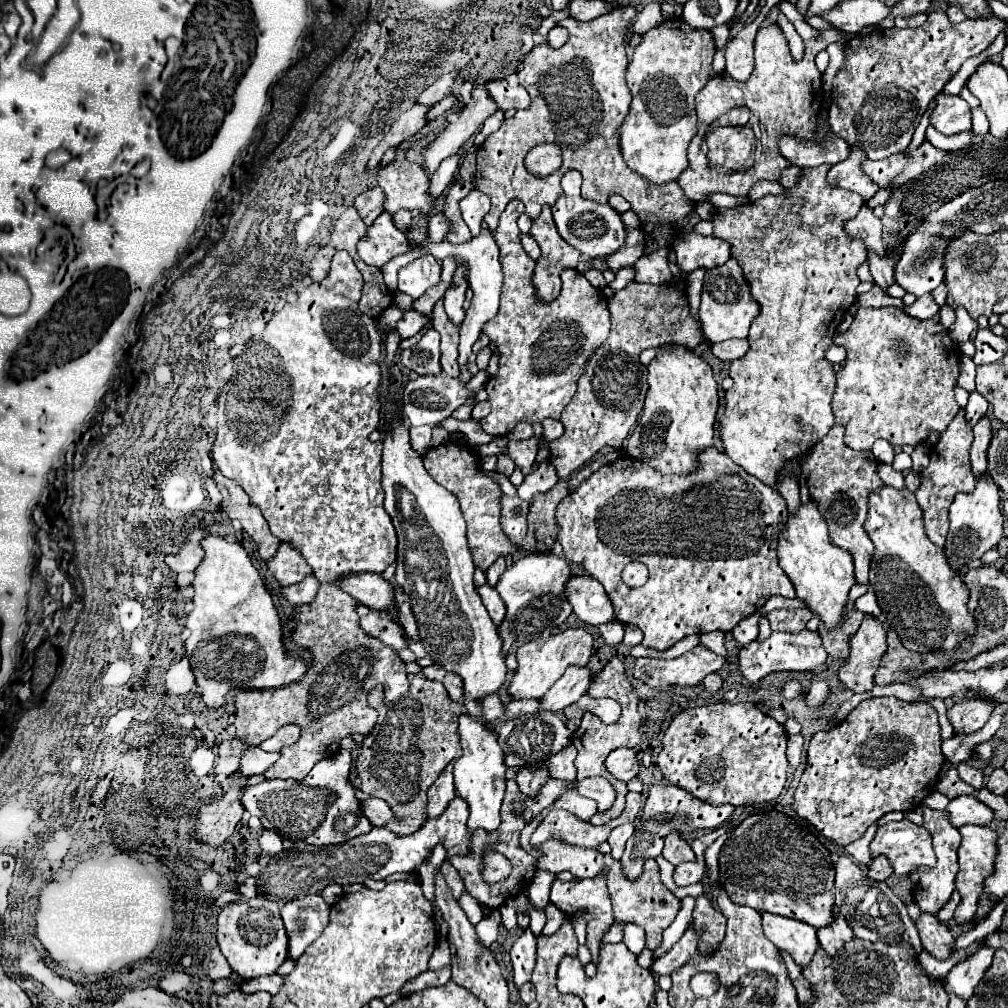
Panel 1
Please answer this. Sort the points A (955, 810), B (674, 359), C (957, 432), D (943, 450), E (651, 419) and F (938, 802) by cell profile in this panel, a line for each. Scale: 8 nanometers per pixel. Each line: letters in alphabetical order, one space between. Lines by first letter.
A
B E
C D
F

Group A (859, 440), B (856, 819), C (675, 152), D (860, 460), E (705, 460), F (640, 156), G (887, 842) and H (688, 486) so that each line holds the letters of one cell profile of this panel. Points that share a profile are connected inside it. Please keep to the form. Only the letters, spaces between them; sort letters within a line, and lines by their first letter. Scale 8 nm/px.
A
B
C F
D
E H
G

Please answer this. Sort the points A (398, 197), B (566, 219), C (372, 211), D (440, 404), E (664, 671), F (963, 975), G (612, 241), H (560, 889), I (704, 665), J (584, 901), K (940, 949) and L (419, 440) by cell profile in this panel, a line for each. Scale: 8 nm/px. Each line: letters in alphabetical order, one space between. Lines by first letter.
A
B G
C
D
E I
F
H J
K
L

